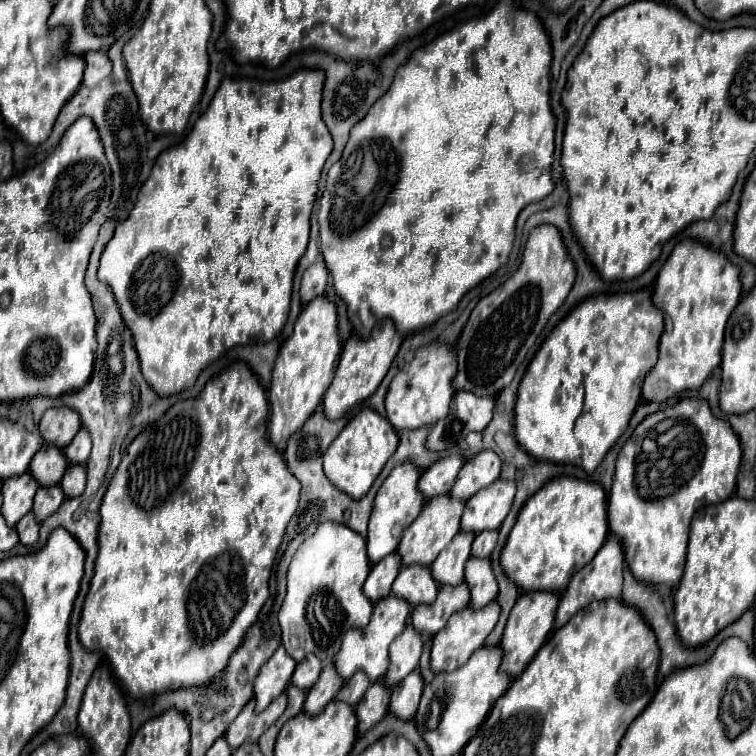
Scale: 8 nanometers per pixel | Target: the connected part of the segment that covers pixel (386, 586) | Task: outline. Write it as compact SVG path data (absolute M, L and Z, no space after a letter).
M393 553L393 555L387 555L385 559L381 559L379 563L375 563L371 567L371 573L363 585L363 591L365 595L375 603L383 597L387 597L391 593L391 585L397 577L401 569L401 557L399 553Z

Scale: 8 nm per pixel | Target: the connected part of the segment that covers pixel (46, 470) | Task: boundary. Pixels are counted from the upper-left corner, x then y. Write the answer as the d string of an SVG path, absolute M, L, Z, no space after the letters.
M43 443L29 465L31 475L39 481L41 487L59 483L61 475L65 475L65 469L67 469L65 453L59 447L53 447L53 443Z

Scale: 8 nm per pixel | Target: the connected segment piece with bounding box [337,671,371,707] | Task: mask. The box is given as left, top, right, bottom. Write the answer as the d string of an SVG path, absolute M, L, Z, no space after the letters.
M357 671L357 675L353 675L349 681L343 683L341 691L337 693L337 699L355 707L361 701L361 695L365 695L369 683L371 683L369 677L363 671Z

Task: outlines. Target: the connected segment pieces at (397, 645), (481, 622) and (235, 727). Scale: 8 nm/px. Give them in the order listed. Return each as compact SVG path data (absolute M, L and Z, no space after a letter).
M407 625L405 631L389 647L391 663L389 663L389 669L385 675L385 683L393 687L401 679L405 679L419 665L421 653L423 653L421 635L413 629L413 625Z
M497 601L489 603L487 607L483 607L481 611L473 611L473 607L465 607L457 613L451 615L449 623L445 629L441 629L435 637L433 637L433 649L431 649L431 669L435 673L439 671L455 671L457 667L465 665L467 659L473 655L473 651L477 651L487 635L493 631L497 619L499 619L499 611L501 607L497 607Z
M281 693L265 711L257 713L255 711L255 703L253 699L241 709L241 713L237 715L237 719L229 725L225 739L227 743L237 749L239 745L243 745L247 739L249 741L257 741L285 711L287 707L287 695Z

